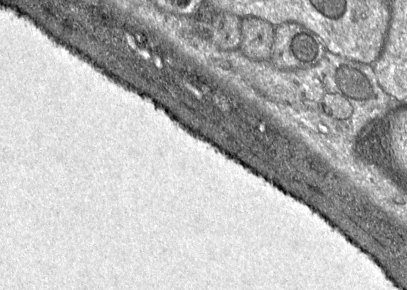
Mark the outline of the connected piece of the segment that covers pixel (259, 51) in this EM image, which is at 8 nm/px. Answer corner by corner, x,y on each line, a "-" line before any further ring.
242,18
241,44
238,47
247,57
268,60
272,54
275,26
257,18

